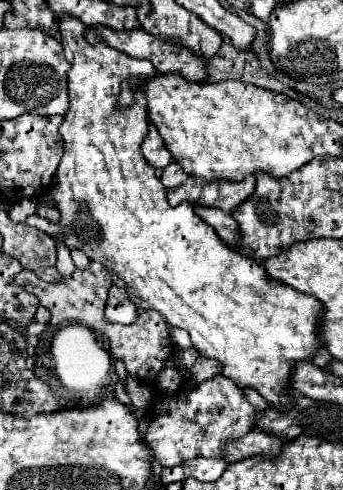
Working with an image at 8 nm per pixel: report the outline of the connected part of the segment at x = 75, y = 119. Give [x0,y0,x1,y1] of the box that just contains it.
[34,16,322,406]

